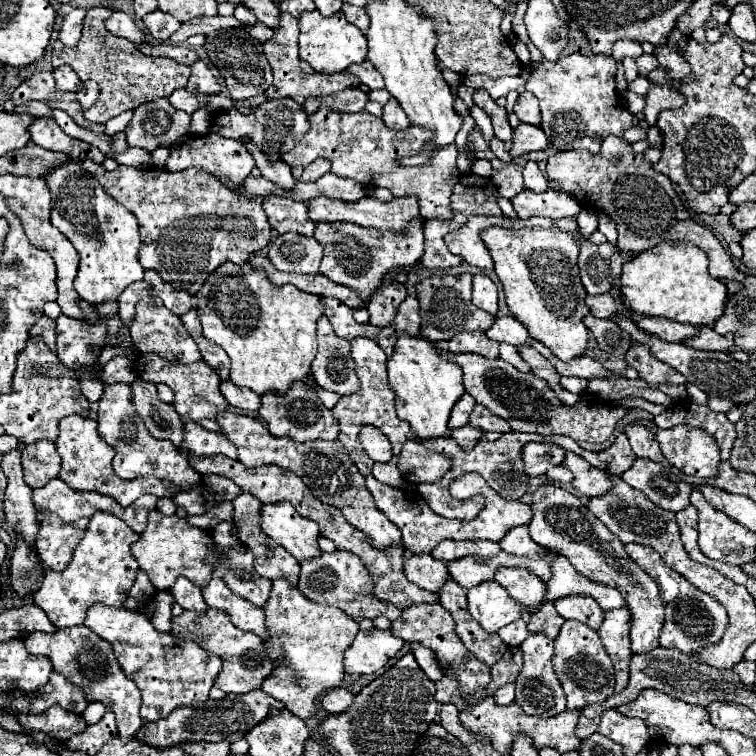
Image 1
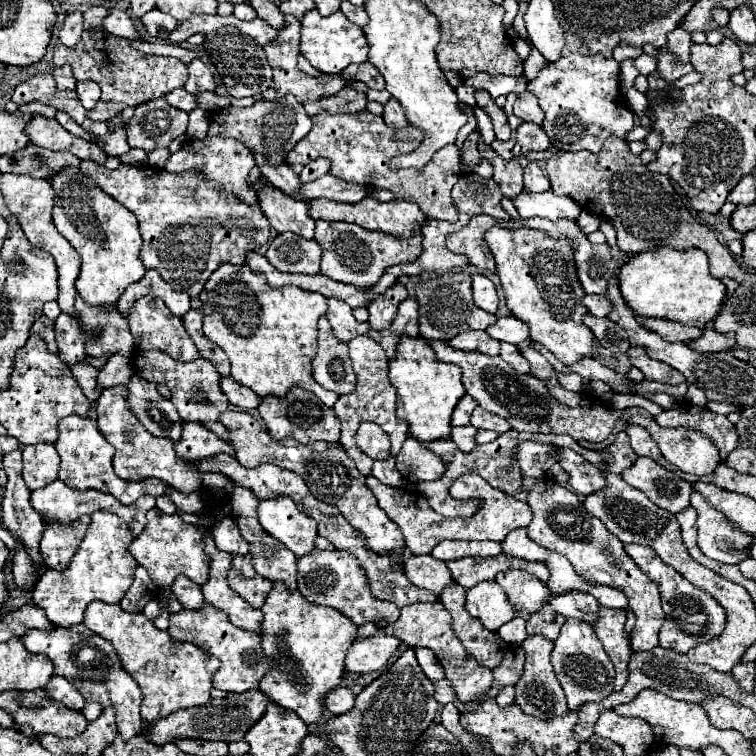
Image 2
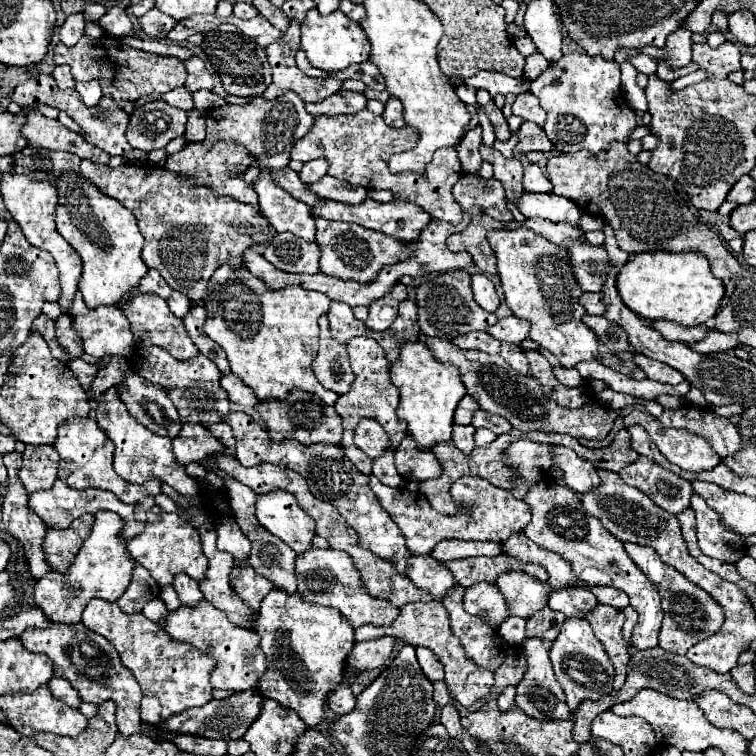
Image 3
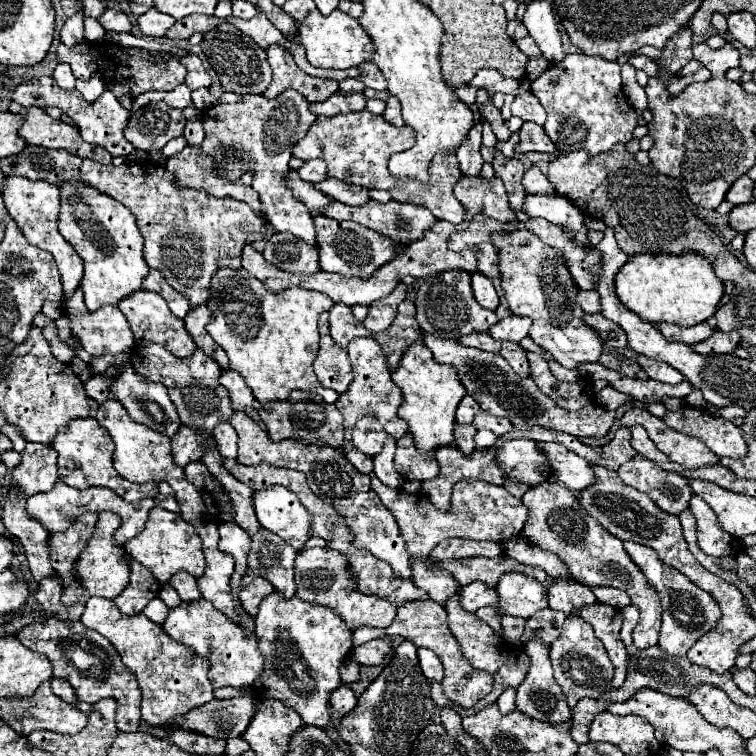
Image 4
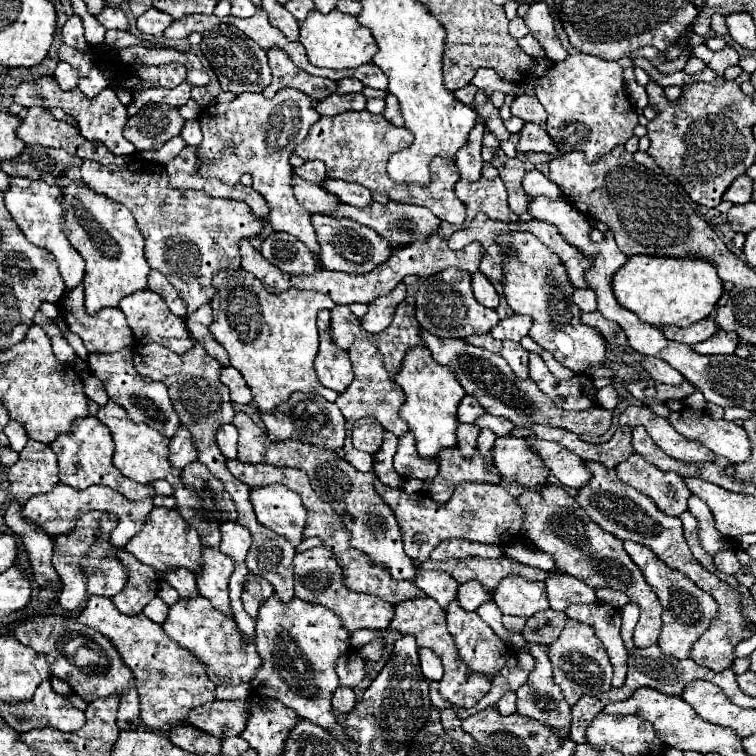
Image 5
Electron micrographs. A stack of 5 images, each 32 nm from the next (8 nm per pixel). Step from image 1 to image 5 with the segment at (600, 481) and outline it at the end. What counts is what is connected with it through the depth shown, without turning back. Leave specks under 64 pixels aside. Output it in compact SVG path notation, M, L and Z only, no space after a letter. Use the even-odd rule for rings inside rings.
M526 438L526 440L542 456L548 470L564 486L578 490L578 488L584 488L590 482L592 474L590 474L586 462L582 458L578 458L574 452L566 450L564 446L560 446L556 442L546 442L546 440L538 440L538 438Z

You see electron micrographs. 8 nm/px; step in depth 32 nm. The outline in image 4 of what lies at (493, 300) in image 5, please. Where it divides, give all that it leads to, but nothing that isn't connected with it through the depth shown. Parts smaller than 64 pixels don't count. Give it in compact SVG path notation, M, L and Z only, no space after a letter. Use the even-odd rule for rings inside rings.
M480 272L472 274L472 290L474 290L474 298L476 302L486 308L486 310L496 310L498 308L498 294L490 282L490 278L486 278Z

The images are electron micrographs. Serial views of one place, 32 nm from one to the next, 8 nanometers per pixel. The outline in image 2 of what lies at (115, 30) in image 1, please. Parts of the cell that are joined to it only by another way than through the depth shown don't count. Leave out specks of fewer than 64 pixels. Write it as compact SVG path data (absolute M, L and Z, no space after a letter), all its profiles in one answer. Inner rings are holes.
M110 10L110 14L104 18L102 24L104 24L106 32L110 32L114 36L122 36L122 38L128 38L128 40L140 38L138 30L134 28L130 16L124 10Z

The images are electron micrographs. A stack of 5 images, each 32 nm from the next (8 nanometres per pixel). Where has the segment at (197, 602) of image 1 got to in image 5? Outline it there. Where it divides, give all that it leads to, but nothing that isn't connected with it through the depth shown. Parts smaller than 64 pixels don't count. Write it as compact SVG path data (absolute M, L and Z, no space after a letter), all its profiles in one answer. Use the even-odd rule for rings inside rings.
M176 568L174 572L168 572L166 582L178 590L180 598L194 598L198 596L198 588L196 588L196 578L192 572L188 572L186 568Z

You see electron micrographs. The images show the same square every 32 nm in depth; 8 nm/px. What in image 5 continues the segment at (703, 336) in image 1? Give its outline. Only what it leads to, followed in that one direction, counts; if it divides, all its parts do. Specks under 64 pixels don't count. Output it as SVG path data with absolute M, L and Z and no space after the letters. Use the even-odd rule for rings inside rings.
M718 330L712 338L700 342L700 344L694 344L692 348L698 354L734 354L738 344L740 344L740 338L736 336L736 332Z

